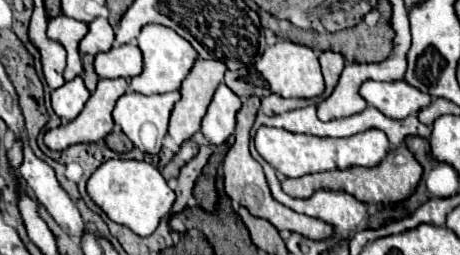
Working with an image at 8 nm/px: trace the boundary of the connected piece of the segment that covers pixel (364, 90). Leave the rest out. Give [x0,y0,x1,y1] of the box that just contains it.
[359,80,431,118]

